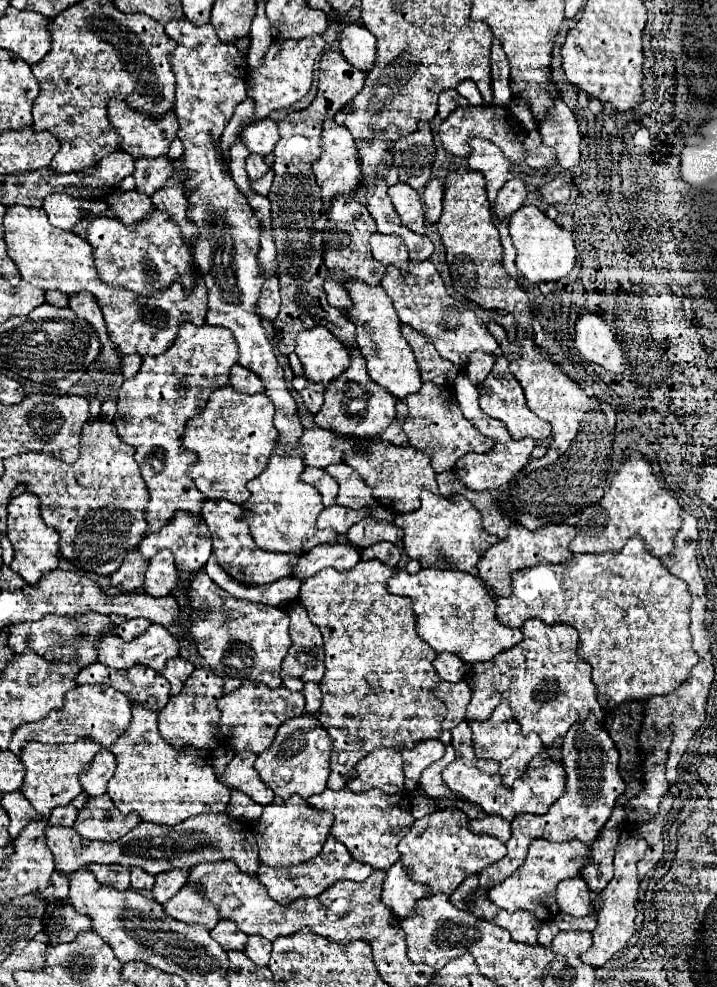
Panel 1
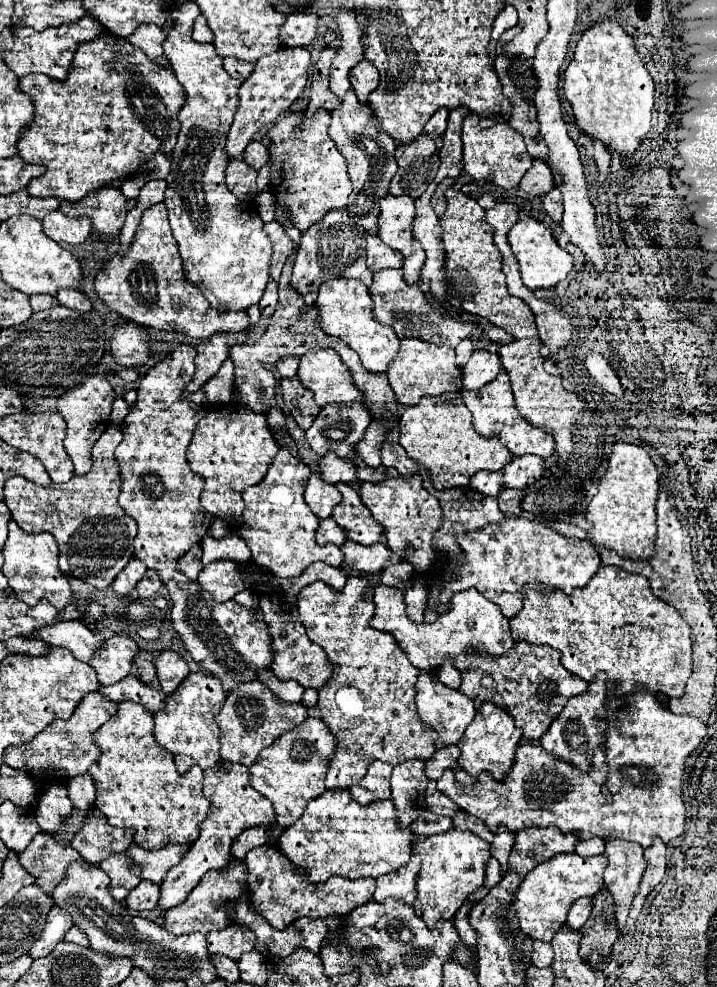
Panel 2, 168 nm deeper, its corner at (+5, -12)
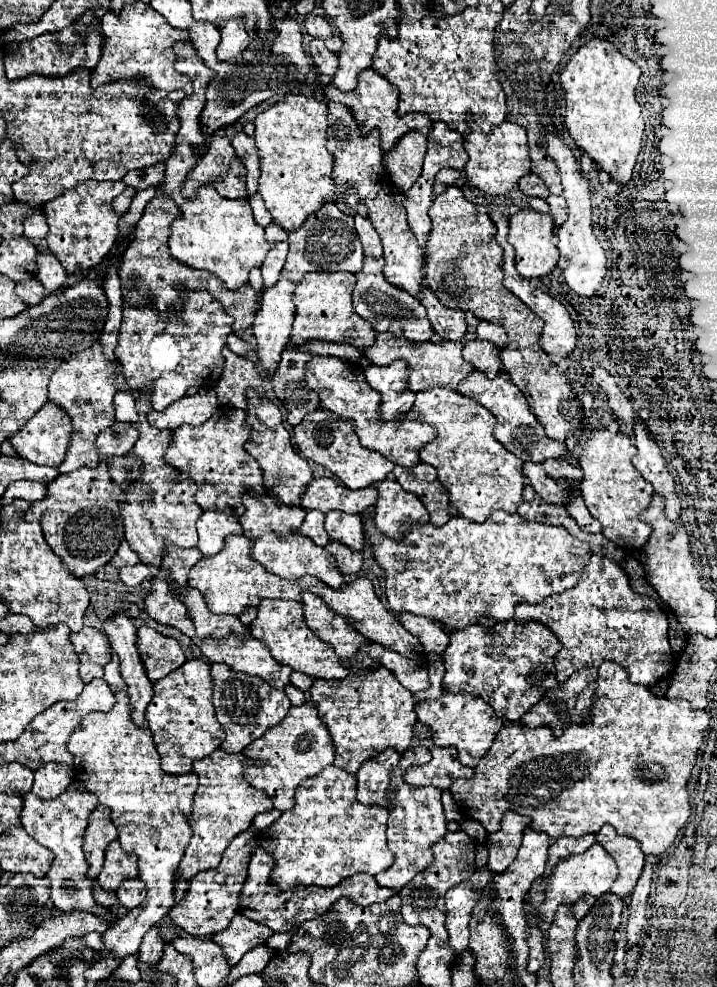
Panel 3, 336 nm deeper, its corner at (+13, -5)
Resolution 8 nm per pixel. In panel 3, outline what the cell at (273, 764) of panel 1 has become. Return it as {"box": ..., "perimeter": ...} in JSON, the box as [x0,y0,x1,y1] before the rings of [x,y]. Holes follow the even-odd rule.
{"box":[244,703,334,811],"perimeter":[[[304,703],[300,707],[292,705],[288,715],[278,725],[268,729],[266,735],[258,737],[258,741],[250,743],[244,749],[244,755],[264,761],[264,765],[260,767],[246,769],[246,779],[250,779],[250,785],[266,791],[274,803],[274,809],[288,811],[296,803],[294,793],[302,779],[320,773],[326,765],[334,761],[334,743],[330,741],[328,729],[326,725],[322,725],[316,707]]]}

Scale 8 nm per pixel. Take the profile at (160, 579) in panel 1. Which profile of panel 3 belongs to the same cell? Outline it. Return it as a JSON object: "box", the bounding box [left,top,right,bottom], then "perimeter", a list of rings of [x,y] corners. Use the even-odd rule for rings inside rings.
{"box":[118,563,150,585],"perimeter":[[[138,563],[134,567],[124,567],[118,571],[118,579],[124,583],[124,585],[140,585],[144,579],[150,577],[150,567],[144,565],[144,563]]]}

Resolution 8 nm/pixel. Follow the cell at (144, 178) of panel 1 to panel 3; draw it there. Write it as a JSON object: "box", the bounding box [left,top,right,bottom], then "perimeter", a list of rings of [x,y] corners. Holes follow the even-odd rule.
{"box":[112,187,136,215],"perimeter":[[[126,187],[126,189],[122,191],[122,195],[118,195],[118,197],[112,201],[112,209],[114,209],[118,215],[124,215],[124,213],[130,209],[130,201],[132,201],[134,195],[136,195],[134,189]]]}

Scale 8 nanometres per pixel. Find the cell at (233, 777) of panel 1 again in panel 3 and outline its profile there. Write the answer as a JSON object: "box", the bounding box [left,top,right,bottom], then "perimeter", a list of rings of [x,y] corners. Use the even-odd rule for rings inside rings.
{"box":[176,749,272,879],"perimeter":[[[216,749],[208,757],[192,763],[192,771],[198,775],[198,789],[194,795],[194,805],[190,815],[192,837],[180,861],[180,867],[176,871],[178,877],[192,879],[200,871],[216,869],[230,841],[242,831],[246,831],[258,813],[272,809],[272,801],[268,793],[252,787],[244,779],[244,769],[250,763],[252,761],[246,755],[242,753],[230,755],[230,753],[224,753],[222,749]]]}

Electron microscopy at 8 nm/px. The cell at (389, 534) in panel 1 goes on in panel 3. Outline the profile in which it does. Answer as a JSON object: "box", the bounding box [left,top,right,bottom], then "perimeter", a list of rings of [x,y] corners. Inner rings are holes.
{"box":[326,541,364,575],"perimeter":[[[330,541],[326,545],[326,551],[336,559],[336,567],[340,573],[352,575],[352,573],[360,571],[362,559],[364,559],[362,553],[354,553],[352,549],[346,549],[346,545],[342,545],[338,541]]]}

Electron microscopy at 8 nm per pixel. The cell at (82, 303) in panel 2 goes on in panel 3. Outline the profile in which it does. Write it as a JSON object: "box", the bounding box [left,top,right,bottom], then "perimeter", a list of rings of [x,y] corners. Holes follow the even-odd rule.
{"box":[36,249,68,293],"perimeter":[[[42,249],[38,253],[36,263],[38,263],[38,281],[44,285],[46,293],[56,293],[58,289],[66,285],[68,273],[64,271],[60,261],[48,249]]]}

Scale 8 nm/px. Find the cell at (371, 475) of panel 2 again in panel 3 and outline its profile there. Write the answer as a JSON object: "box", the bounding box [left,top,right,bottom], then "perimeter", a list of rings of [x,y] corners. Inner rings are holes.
{"box":[294,409,394,489],"perimeter":[[[326,409],[308,413],[302,423],[294,427],[294,441],[306,459],[330,469],[350,489],[364,489],[378,481],[384,481],[386,475],[394,469],[394,463],[382,457],[382,453],[374,453],[360,445],[350,421],[342,421],[334,417],[334,413],[326,413]]]}

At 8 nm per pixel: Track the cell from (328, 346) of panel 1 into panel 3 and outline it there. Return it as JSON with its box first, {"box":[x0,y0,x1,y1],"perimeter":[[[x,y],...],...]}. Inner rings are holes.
{"box":[306,357,436,467],"perimeter":[[[314,357],[306,365],[306,383],[310,389],[320,393],[322,409],[332,411],[344,421],[354,423],[354,431],[360,443],[366,449],[378,451],[388,457],[394,465],[414,467],[420,463],[420,449],[436,439],[436,429],[424,421],[408,419],[406,415],[398,415],[394,421],[384,421],[380,417],[380,393],[370,389],[364,379],[364,371],[358,369],[356,363],[348,363],[336,357]]]}

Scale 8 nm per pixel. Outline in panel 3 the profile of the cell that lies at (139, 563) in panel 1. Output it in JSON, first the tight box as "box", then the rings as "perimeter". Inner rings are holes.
{"box":[110,541,140,569],"perimeter":[[[122,541],[122,543],[120,543],[120,547],[118,547],[116,555],[110,559],[110,565],[114,565],[116,569],[126,567],[126,565],[138,565],[138,563],[140,563],[138,553],[134,553],[126,541]]]}

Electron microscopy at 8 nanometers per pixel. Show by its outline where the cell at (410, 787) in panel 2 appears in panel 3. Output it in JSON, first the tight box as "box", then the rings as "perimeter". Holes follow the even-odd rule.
{"box":[374,767,448,889],"perimeter":[[[396,767],[392,777],[394,777],[394,793],[390,793],[392,801],[394,801],[394,809],[390,811],[388,817],[388,829],[386,829],[386,837],[388,837],[388,847],[394,853],[394,863],[384,871],[378,873],[374,879],[380,887],[390,887],[390,889],[402,889],[416,873],[420,873],[422,869],[426,869],[432,861],[432,847],[448,833],[446,829],[446,817],[444,817],[444,809],[442,809],[442,801],[440,789],[434,787],[412,787],[406,785],[402,781],[402,773],[406,769]]]}

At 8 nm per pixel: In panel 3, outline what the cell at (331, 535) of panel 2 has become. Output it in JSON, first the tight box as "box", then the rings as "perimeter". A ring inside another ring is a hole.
{"box":[298,511,330,547],"perimeter":[[[308,511],[304,523],[298,527],[298,535],[310,537],[316,545],[324,547],[330,539],[326,537],[326,529],[324,529],[324,513],[318,511]]]}

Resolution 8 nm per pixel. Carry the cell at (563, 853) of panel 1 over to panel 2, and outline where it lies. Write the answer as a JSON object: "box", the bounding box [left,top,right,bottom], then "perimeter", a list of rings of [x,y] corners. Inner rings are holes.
{"box":[512,852,606,942],"perimeter":[[[568,852],[568,854],[558,854],[552,860],[546,860],[538,864],[534,870],[530,870],[526,878],[520,882],[520,886],[516,888],[514,900],[512,900],[522,932],[526,932],[530,938],[550,942],[552,936],[564,926],[570,904],[576,898],[594,896],[594,892],[602,890],[604,868],[606,868],[604,854],[582,858],[576,852]]]}

